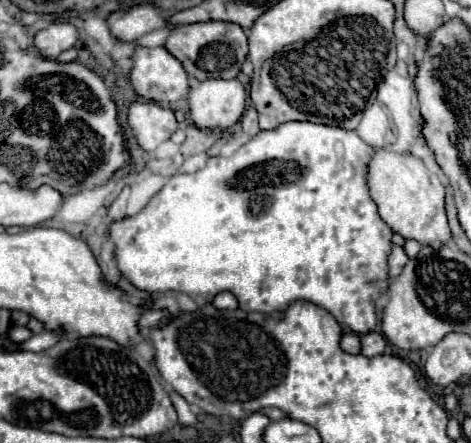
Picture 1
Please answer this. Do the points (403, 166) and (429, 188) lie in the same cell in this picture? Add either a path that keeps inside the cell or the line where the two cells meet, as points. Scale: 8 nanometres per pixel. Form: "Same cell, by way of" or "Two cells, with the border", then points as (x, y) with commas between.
Same cell, by way of (415, 179)

